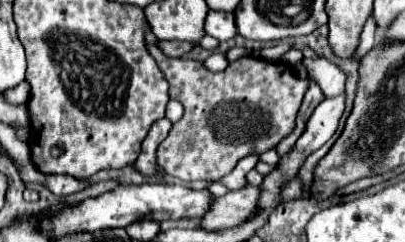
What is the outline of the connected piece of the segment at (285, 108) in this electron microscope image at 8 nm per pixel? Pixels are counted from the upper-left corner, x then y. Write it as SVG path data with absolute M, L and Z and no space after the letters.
M147 44L147 50L155 58L157 66L169 82L169 96L173 100L179 100L185 108L181 120L171 128L169 136L157 148L157 162L167 174L181 178L185 182L219 180L235 168L239 158L247 154L263 154L275 148L279 140L283 140L283 136L287 136L295 126L295 116L307 90L307 80L295 78L291 66L283 62L267 62L261 58L243 56L237 62L229 64L223 72L215 74L205 70L201 62L185 58L167 58L163 56L163 52L159 52L155 44Z

